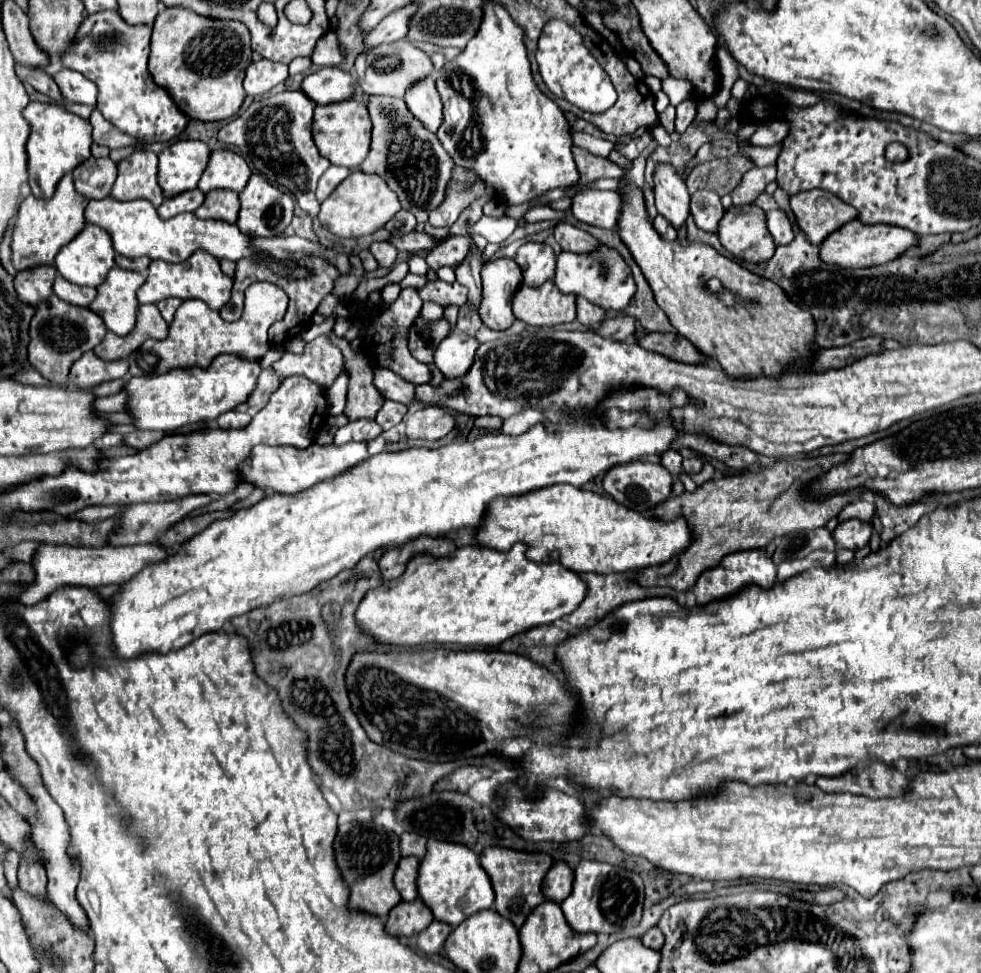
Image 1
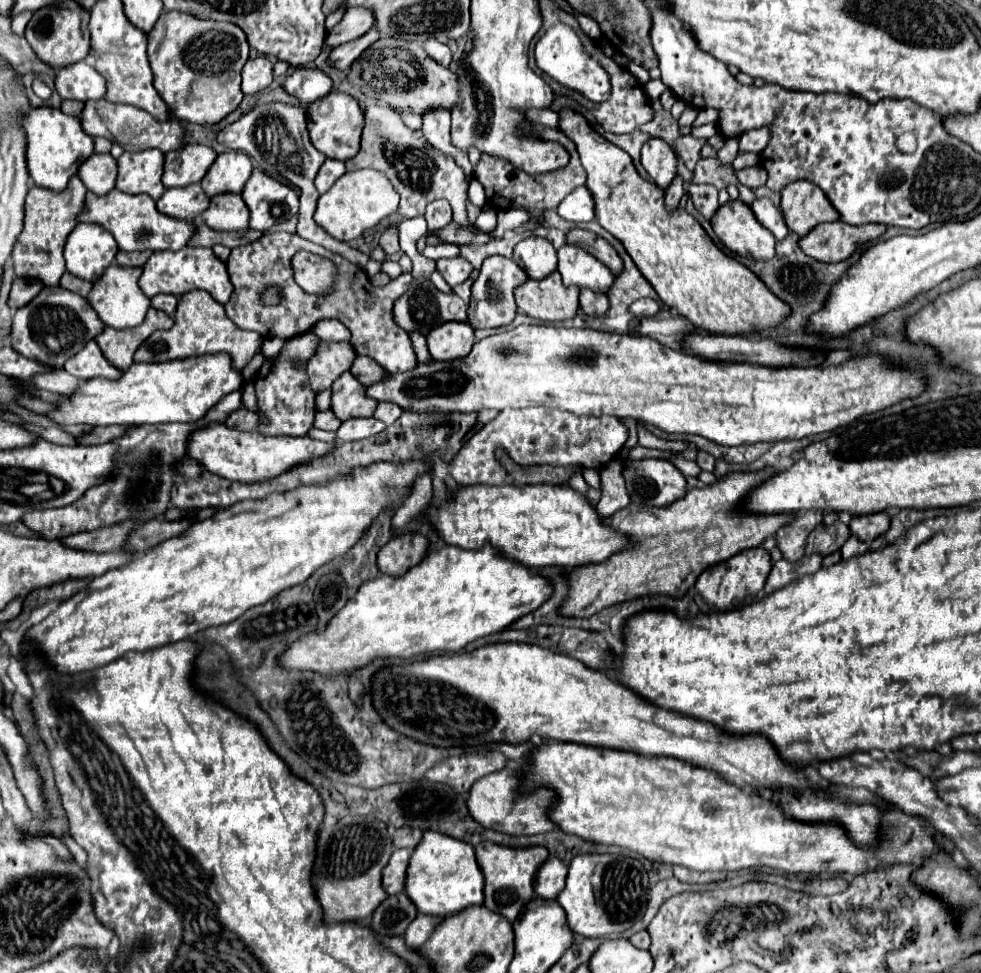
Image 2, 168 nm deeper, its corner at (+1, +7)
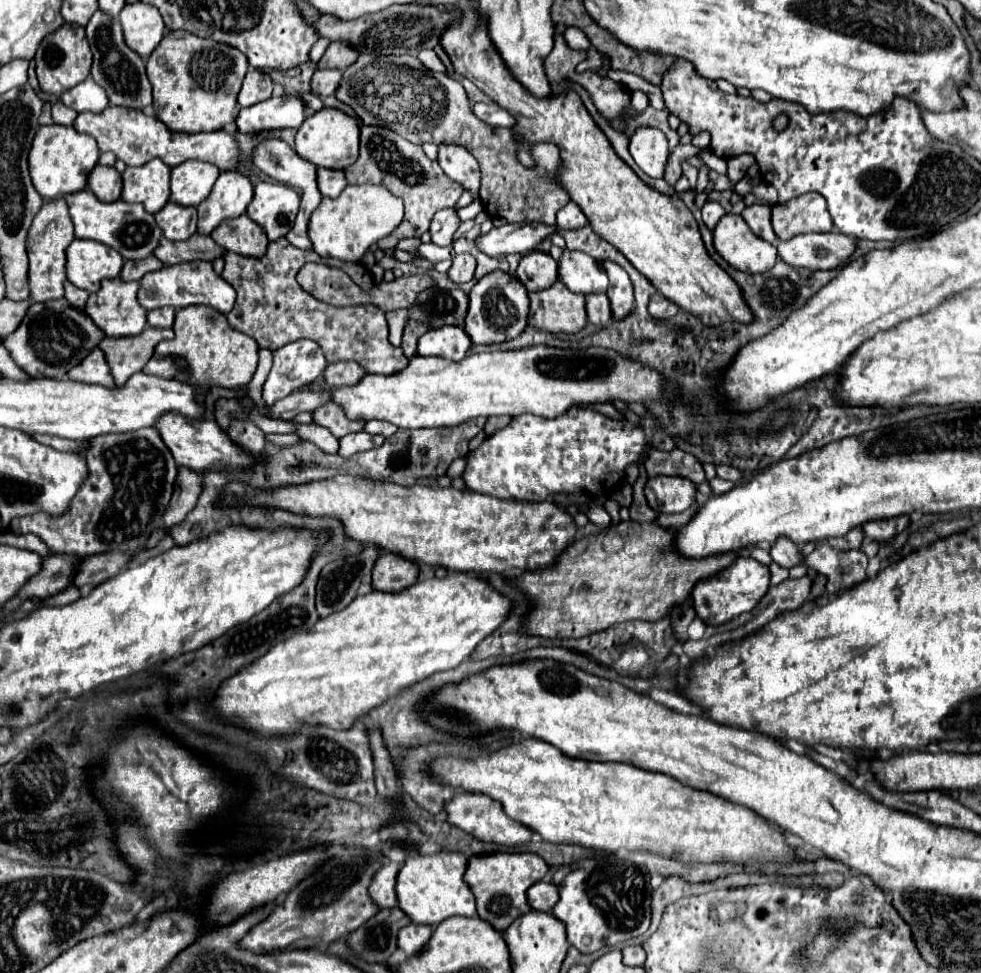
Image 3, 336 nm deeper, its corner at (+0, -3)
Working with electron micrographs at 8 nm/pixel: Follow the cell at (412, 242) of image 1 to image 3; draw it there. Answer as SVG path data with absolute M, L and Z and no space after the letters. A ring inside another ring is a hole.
M503 224L487 234L479 234L475 244L487 256L507 256L531 252L543 238L551 236L555 228L545 224Z

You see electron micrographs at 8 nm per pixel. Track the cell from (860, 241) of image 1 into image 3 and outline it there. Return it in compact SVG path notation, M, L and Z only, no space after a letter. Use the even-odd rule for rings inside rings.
M841 232L799 234L797 238L777 246L779 256L785 262L811 270L833 270L841 266L841 262L845 262L855 252L855 248L855 240Z

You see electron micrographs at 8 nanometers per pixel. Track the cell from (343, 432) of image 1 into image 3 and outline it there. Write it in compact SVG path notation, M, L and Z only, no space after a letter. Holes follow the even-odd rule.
M355 432L355 434L347 434L343 436L339 442L341 442L341 448L339 448L339 454L349 458L357 452L365 452L365 450L371 450L371 448L377 448L383 444L383 436L373 436L373 434L367 434L367 432Z

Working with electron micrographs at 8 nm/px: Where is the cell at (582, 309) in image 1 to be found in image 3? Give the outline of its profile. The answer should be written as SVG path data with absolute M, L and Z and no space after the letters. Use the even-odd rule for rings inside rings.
M587 294L585 296L585 304L587 304L587 318L589 322L593 322L595 326L609 326L613 314L611 314L611 306L605 294Z

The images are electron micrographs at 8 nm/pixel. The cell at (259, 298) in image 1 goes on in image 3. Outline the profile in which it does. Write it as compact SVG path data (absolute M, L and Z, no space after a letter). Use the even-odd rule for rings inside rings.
M187 306L175 314L175 338L163 340L155 346L151 360L145 364L145 374L173 378L179 382L193 382L201 390L213 386L243 388L257 368L257 342L239 330L233 330L227 318L209 306Z

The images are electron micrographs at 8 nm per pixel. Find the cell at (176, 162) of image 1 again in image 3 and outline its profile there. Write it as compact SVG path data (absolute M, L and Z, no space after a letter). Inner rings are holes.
M183 162L171 170L171 202L197 206L203 202L219 176L217 166L209 162Z

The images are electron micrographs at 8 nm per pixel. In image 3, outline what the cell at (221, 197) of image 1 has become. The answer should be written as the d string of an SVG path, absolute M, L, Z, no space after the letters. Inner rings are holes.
M247 214L237 218L223 220L213 232L211 238L229 252L243 254L243 256L261 256L267 250L267 236L261 226L257 226Z

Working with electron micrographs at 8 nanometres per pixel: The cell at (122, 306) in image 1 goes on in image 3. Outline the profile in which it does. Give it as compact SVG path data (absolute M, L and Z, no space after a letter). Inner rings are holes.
M121 278L101 282L101 290L89 296L85 312L105 332L105 336L137 336L147 326L147 310L137 302L139 282L125 282Z

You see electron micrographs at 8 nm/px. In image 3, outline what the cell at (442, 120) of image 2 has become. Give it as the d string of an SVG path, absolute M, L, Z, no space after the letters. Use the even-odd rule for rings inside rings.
M441 144L437 150L437 162L443 172L455 182L463 184L473 198L479 198L479 164L473 154L457 144Z

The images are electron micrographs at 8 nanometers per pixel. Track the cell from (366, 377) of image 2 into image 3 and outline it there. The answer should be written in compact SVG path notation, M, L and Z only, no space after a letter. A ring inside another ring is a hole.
M333 362L325 368L323 378L331 386L353 386L365 376L365 370L357 362Z

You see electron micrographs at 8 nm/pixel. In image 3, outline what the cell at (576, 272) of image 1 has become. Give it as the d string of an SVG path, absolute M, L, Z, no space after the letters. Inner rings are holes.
M569 250L559 258L559 280L577 294L599 294L607 292L609 286L607 274L595 258Z

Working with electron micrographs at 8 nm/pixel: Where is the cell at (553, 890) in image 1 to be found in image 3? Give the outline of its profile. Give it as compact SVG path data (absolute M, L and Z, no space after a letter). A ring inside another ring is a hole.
M537 882L527 890L529 906L533 910L551 912L553 902L557 902L557 894L559 894L559 888L553 882Z

